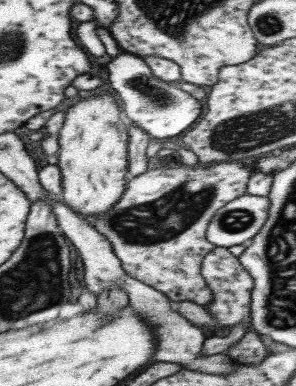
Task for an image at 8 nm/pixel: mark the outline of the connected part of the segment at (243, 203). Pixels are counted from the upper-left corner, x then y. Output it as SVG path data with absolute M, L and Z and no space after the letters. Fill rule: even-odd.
M244 193L219 208L205 227L205 237L215 247L230 248L252 238L268 216L268 197Z

